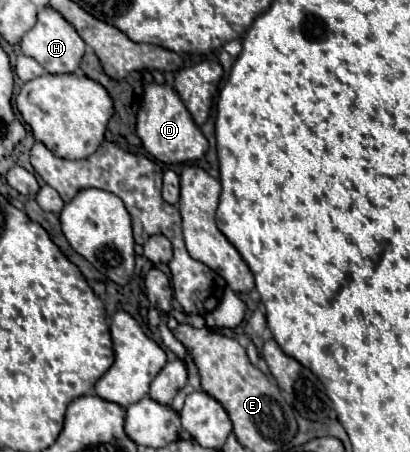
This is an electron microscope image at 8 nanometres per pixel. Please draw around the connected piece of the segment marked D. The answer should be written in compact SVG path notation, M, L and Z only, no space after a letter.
M148 84L144 90L144 102L136 118L136 132L142 140L144 150L164 164L182 164L182 162L196 162L208 150L208 140L202 136L200 128L190 118L188 110L184 108L178 94L162 84Z

